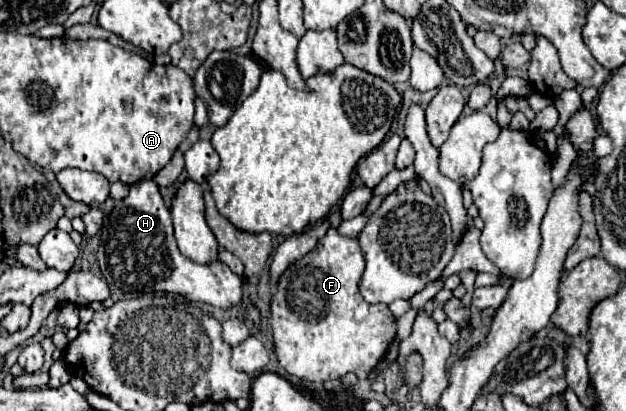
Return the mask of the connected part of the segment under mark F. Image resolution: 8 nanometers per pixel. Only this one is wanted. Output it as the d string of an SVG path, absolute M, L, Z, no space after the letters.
M329 228L319 244L301 260L291 264L279 278L277 290L271 298L271 332L275 342L275 354L279 364L293 376L311 382L337 380L349 372L357 374L359 380L367 380L369 372L383 358L389 344L395 340L397 318L391 314L387 304L367 304L361 298L359 282L365 272L365 258L357 238L339 234L337 228Z

